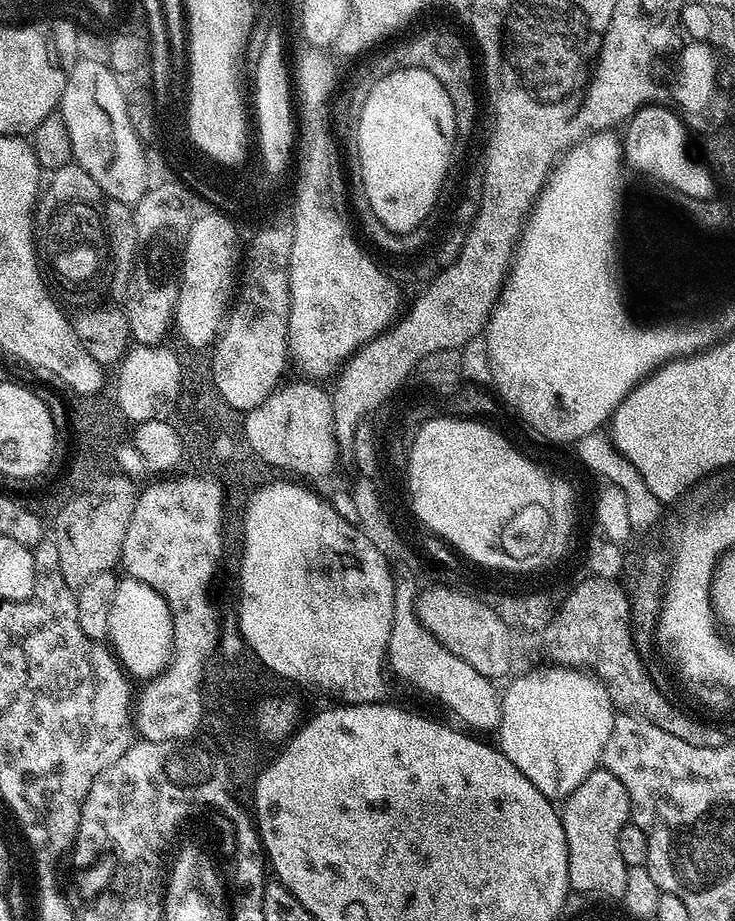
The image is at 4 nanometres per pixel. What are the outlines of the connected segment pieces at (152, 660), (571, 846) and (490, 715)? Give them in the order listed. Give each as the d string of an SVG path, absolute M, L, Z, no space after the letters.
M131 578L121 579L110 610L108 634L121 665L133 677L151 678L163 672L172 658L172 609L149 584Z
M603 766L590 773L582 782L582 786L575 788L568 795L567 800L563 801L562 819L568 847L568 886L573 893L597 892L600 896L623 897L629 867L624 864L619 853L618 834L624 824L629 823L632 811L633 807L626 794L626 786L622 786L622 782L618 782L618 778L614 778L614 774L610 774Z
M398 586L394 596L394 622L391 624L390 642L386 660L395 674L444 704L466 724L478 730L497 731L501 724L502 696L491 679L480 674L462 658L442 646L434 635L419 623L414 608L415 596L403 586Z

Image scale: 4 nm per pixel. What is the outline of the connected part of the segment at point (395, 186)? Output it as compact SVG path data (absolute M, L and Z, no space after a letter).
M397 68L390 75L377 79L357 122L354 152L359 157L366 198L383 226L409 228L428 212L428 204L436 196L436 183L444 176L446 151L452 145L448 136L456 135L456 119L450 94L446 94L442 82L438 82L434 74L421 68Z

